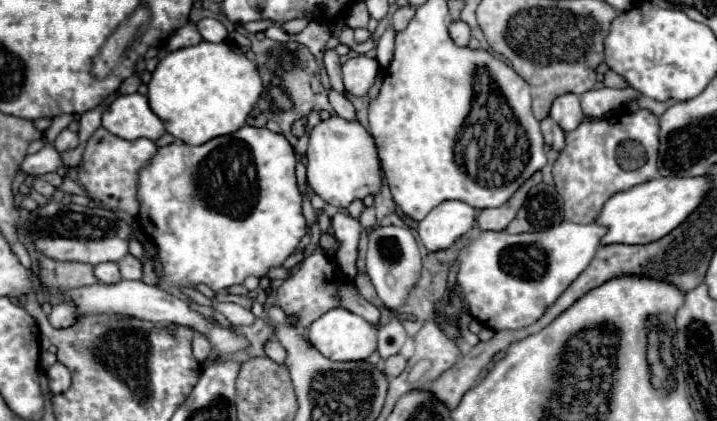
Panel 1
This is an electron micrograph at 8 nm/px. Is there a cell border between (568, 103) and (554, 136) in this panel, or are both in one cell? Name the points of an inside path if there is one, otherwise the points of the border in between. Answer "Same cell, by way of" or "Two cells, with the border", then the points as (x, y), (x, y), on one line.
Two cells, with the border (550, 117), (553, 120), (555, 120), (555, 122), (557, 122), (557, 124), (559, 124), (559, 126), (566, 133)

